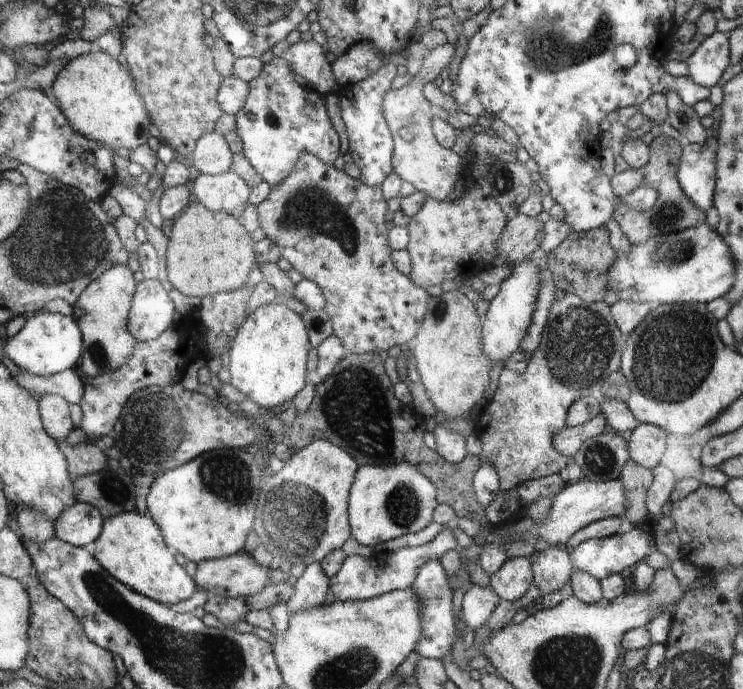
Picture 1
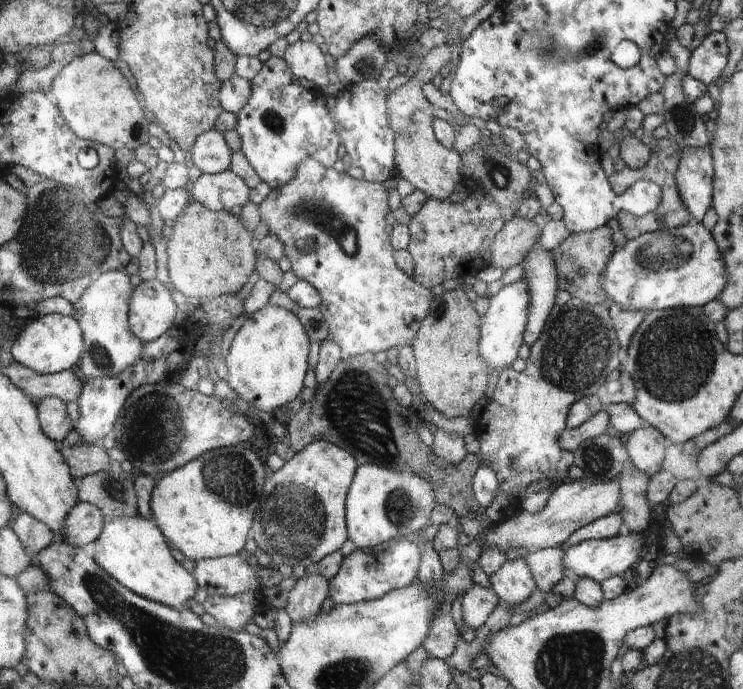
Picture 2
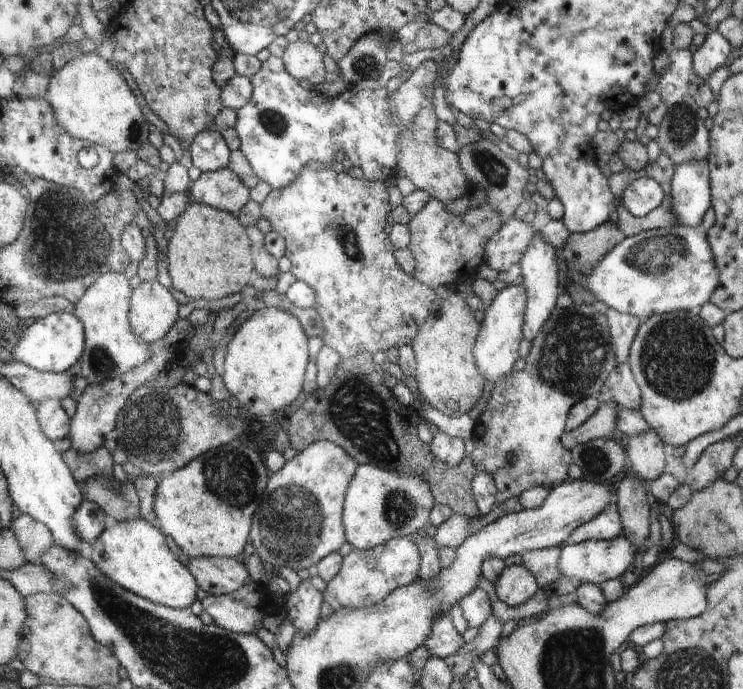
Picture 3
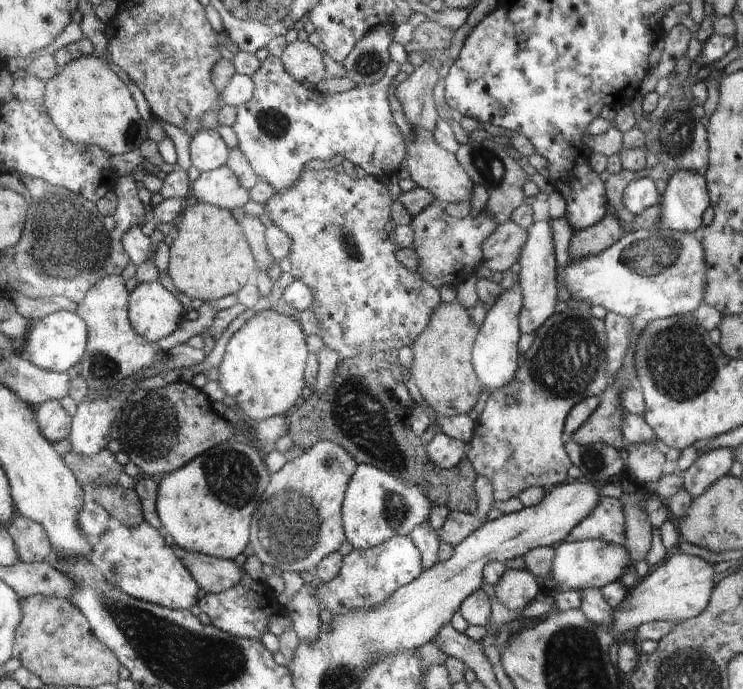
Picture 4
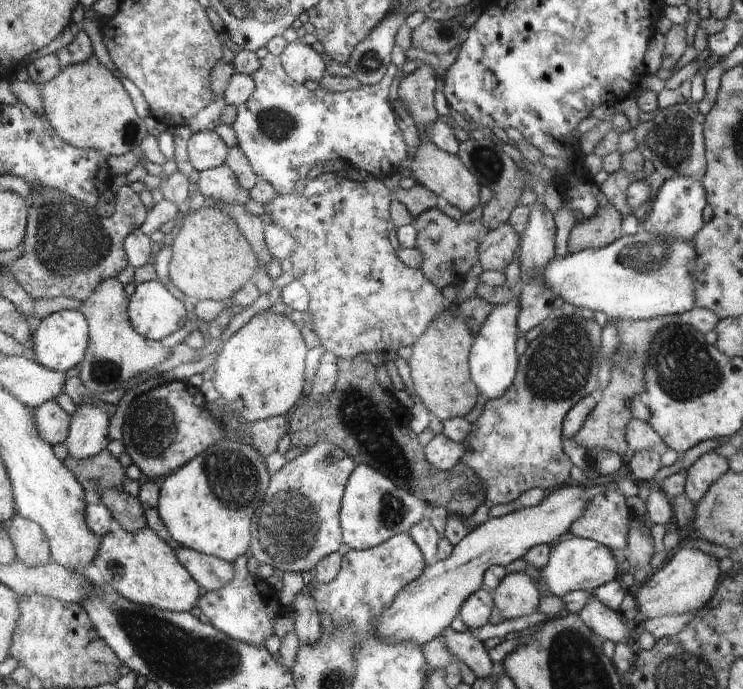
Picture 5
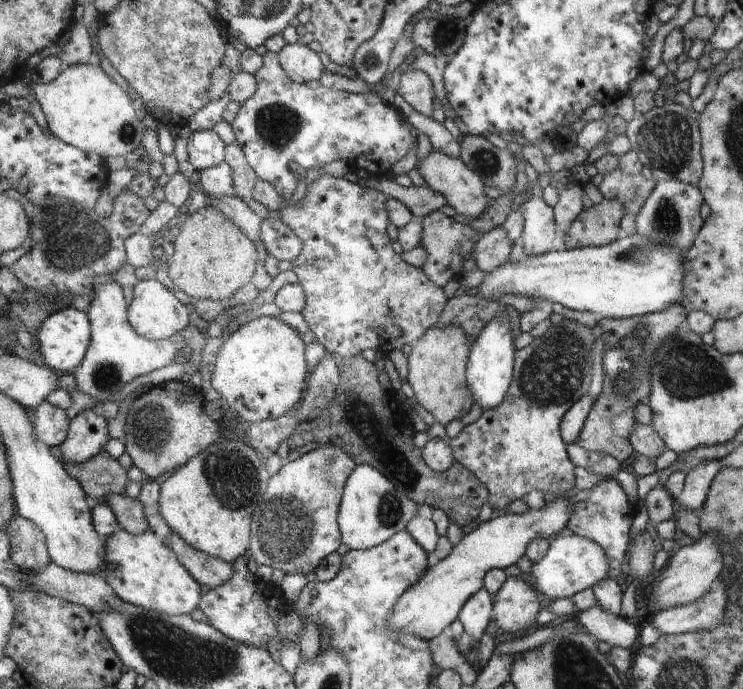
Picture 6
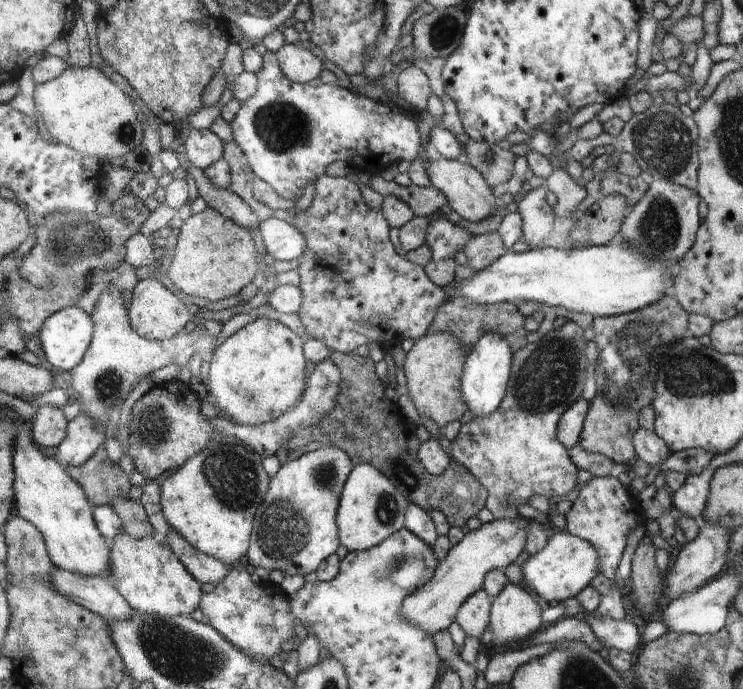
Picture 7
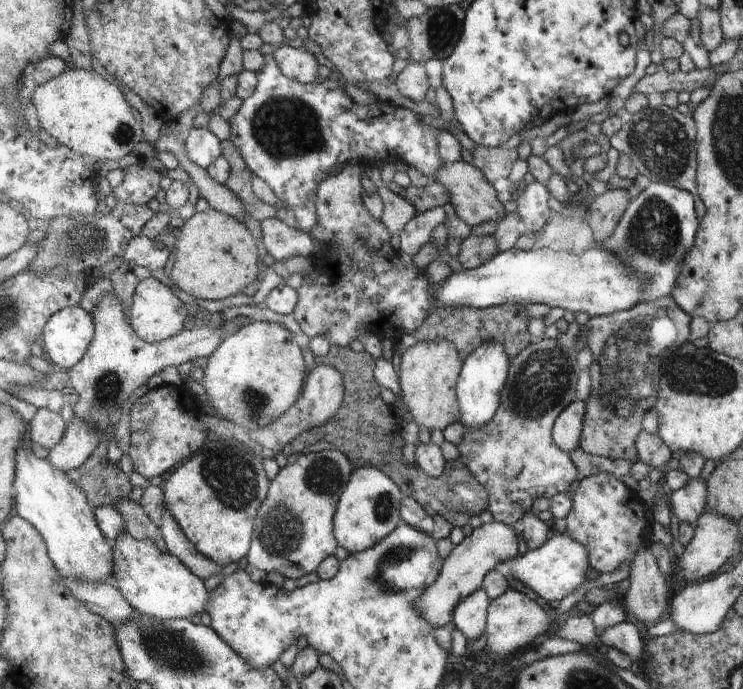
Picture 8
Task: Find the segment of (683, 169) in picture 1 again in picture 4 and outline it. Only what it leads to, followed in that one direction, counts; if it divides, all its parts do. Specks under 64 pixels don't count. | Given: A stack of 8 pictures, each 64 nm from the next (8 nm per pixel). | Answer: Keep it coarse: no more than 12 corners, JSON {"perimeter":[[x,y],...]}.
{"perimeter":[[679,171],[654,229],[694,232],[711,205],[704,175]]}

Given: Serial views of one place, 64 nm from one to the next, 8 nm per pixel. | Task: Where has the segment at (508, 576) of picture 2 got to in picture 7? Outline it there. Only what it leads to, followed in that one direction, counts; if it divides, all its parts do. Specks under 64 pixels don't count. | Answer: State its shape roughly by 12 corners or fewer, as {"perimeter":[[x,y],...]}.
{"perimeter":[[508,582],[491,601],[492,643],[516,646],[542,628],[538,602]]}

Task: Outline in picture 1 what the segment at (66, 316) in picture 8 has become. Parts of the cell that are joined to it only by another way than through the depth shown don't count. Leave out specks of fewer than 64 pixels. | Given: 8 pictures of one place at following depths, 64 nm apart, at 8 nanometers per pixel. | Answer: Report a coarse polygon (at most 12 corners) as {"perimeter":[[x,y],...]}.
{"perimeter":[[42,310],[6,338],[4,357],[50,376],[74,368],[83,333]]}

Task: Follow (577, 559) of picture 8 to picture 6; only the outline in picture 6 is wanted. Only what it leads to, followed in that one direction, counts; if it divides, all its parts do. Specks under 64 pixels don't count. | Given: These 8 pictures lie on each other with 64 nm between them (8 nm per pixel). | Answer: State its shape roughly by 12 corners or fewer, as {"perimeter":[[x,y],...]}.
{"perimeter":[[565,532],[528,579],[547,601],[608,578],[603,547]]}

